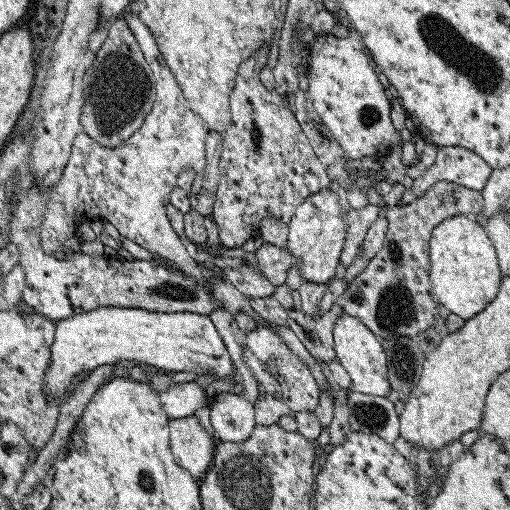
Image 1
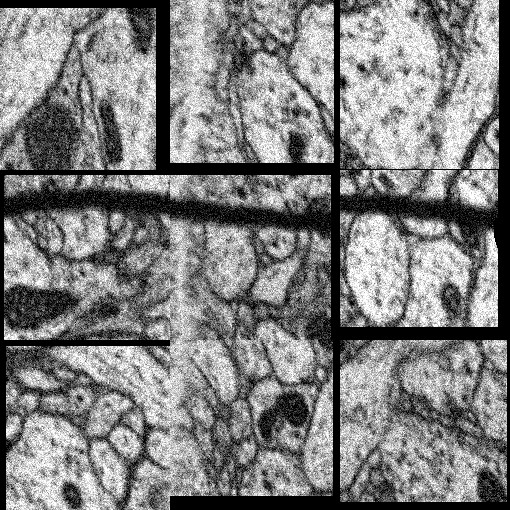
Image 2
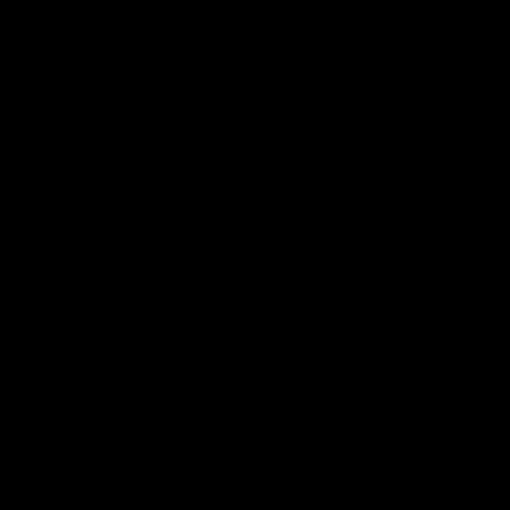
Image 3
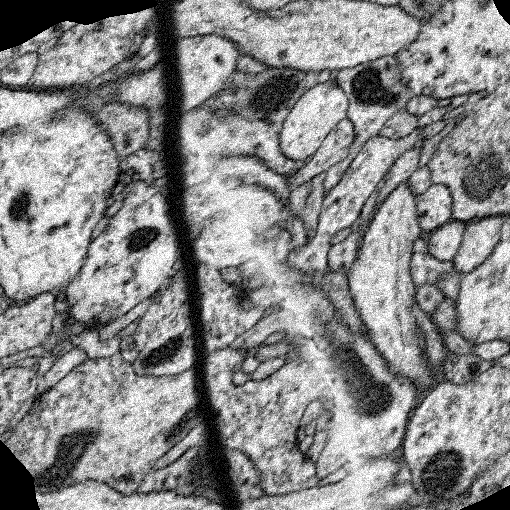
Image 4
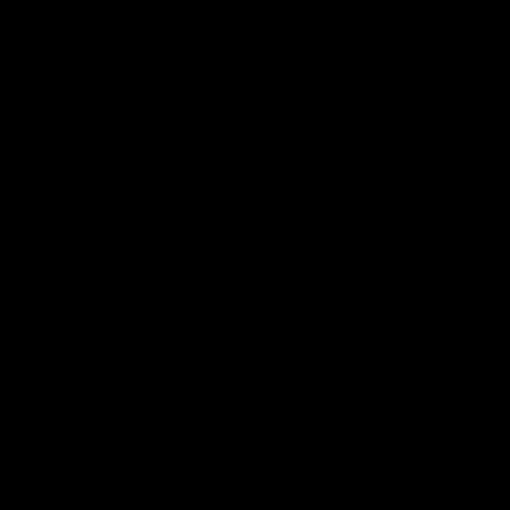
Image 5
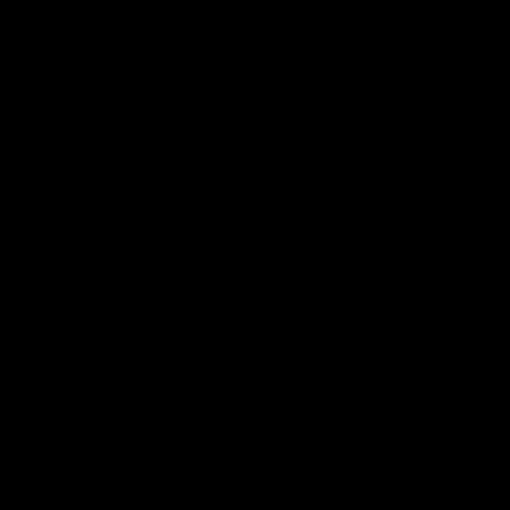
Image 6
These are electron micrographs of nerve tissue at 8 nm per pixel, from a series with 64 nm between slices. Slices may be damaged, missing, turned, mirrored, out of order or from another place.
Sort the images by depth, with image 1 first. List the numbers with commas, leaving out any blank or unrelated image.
1, 4, 2

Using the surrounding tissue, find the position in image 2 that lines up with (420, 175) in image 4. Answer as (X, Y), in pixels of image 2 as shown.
(185, 411)

